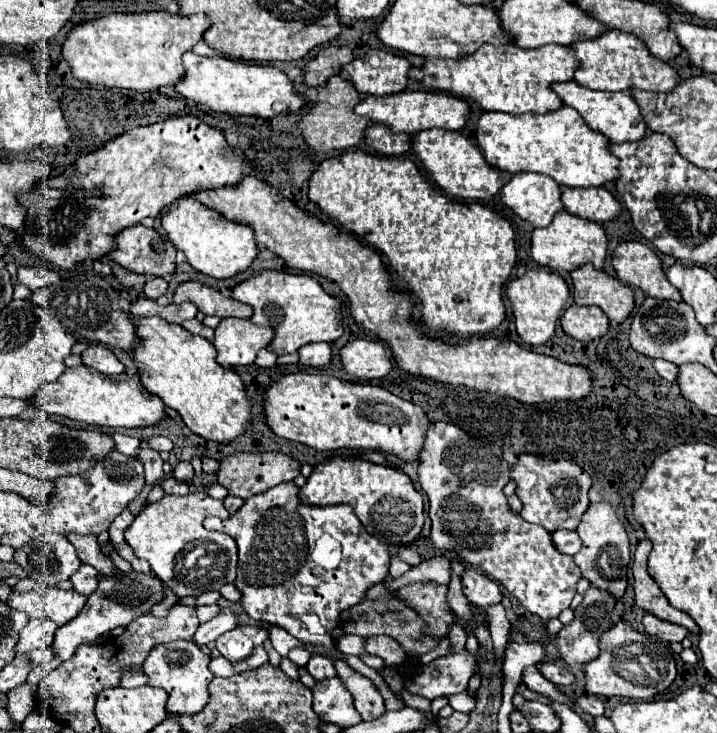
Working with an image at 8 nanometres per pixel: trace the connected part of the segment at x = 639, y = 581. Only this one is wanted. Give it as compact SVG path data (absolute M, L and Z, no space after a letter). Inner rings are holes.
M645 537L639 541L637 551L635 551L635 561L633 561L633 575L635 575L635 603L653 613L655 617L663 621L671 621L677 625L683 625L689 629L689 633L699 633L697 623L685 615L683 611L675 609L669 599L663 595L659 585L653 581L653 577L647 573L647 557L651 551L651 541Z

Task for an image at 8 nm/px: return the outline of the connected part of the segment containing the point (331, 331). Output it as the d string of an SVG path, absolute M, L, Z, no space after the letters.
M261 271L249 281L239 283L231 291L237 301L245 301L247 305L253 307L255 313L251 321L255 325L273 327L273 319L279 319L279 317L283 319L273 327L275 339L267 347L277 355L295 353L307 343L319 343L319 341L333 343L343 335L343 325L339 323L339 317L337 317L337 309L341 307L339 301L333 295L325 293L321 283L307 273L293 275L293 273L281 273L281 271Z

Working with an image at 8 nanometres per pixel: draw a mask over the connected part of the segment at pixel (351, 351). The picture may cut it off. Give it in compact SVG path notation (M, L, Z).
M367 339L349 341L341 349L341 361L347 373L361 379L381 379L393 369L387 347L379 341Z

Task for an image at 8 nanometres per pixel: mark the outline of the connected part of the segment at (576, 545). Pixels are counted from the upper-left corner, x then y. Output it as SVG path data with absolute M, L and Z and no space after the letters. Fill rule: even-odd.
M559 529L559 531L551 533L551 539L553 539L553 545L557 547L557 551L561 551L565 555L571 555L571 557L581 549L581 539L575 531Z

